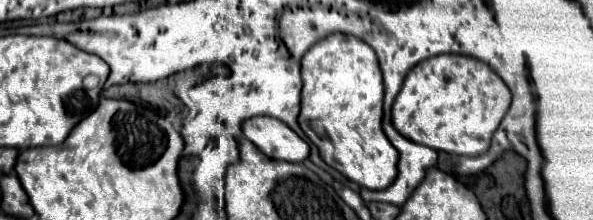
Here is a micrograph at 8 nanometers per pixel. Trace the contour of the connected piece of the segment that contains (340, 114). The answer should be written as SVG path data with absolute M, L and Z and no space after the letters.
M332 33L318 41L304 57L302 57L302 111L300 111L300 127L308 135L308 139L320 149L322 159L338 169L344 177L358 183L366 189L386 189L394 183L398 175L398 151L388 141L382 129L384 117L384 81L378 65L378 57L374 49L360 41L354 35Z

